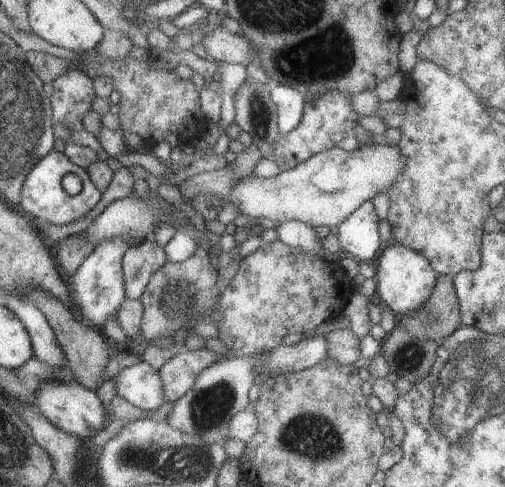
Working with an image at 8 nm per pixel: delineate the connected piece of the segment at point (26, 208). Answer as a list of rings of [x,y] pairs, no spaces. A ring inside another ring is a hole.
[[[50,150],[41,157],[26,174],[20,194],[20,210],[33,215],[35,219],[46,219],[56,225],[64,225],[79,221],[100,201],[101,191],[93,184],[89,171],[72,163],[64,152]],[[66,173],[74,173],[82,179],[83,188],[77,195],[69,195],[62,186],[62,177]]]

